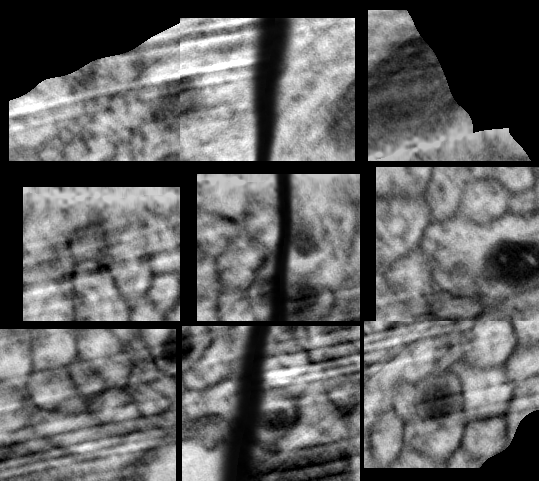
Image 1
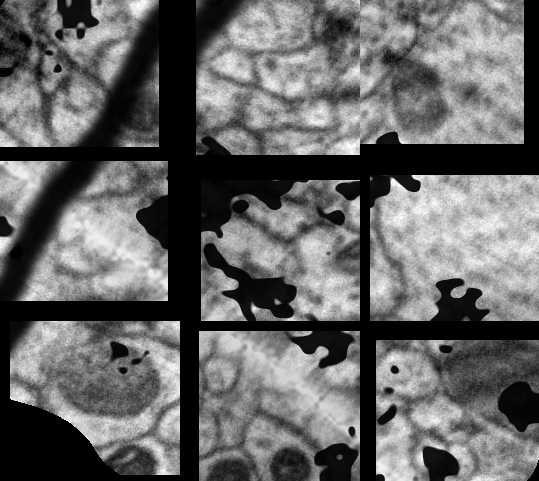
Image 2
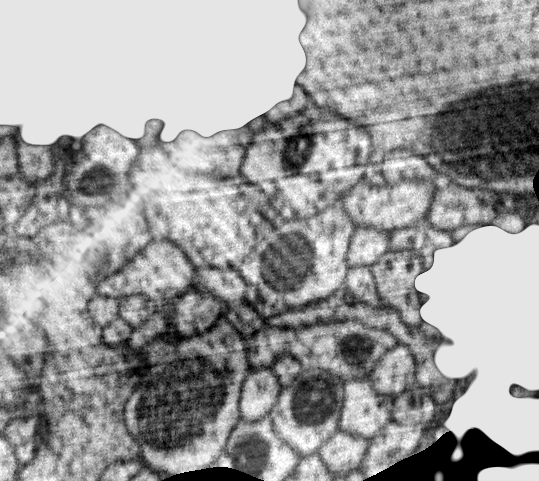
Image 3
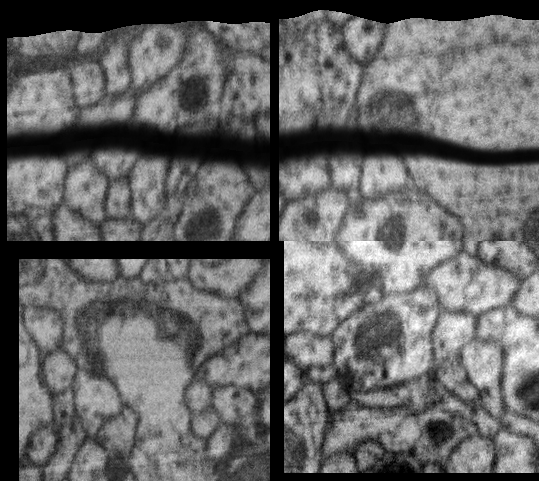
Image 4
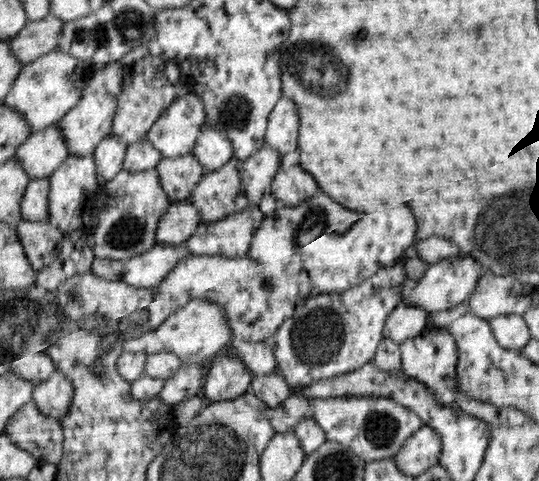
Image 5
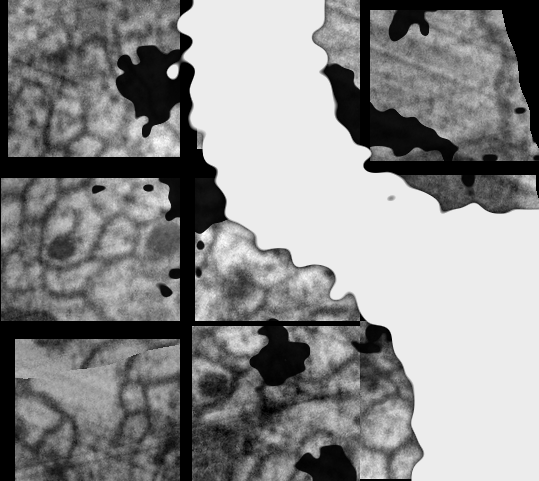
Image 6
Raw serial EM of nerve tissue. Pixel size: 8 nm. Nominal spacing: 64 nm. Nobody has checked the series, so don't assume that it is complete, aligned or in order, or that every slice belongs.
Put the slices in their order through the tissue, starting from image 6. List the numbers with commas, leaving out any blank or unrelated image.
6, 1, 4, 3, 5, 2

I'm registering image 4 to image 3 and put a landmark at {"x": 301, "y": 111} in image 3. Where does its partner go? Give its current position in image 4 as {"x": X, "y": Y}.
{"x": 401, "y": 188}

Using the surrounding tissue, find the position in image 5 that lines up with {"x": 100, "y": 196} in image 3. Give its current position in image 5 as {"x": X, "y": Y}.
{"x": 122, "y": 249}

